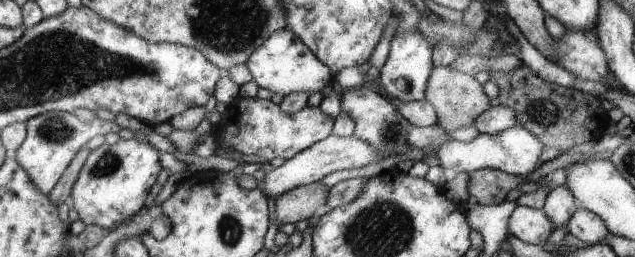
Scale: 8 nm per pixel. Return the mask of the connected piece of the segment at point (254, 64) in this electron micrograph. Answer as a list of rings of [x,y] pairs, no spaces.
[[[286,27],[275,31],[266,43],[263,43],[247,63],[252,72],[253,80],[272,93],[281,93],[284,97],[290,94],[306,92],[315,94],[324,92],[335,82],[335,74],[327,63],[324,63],[296,32]]]

